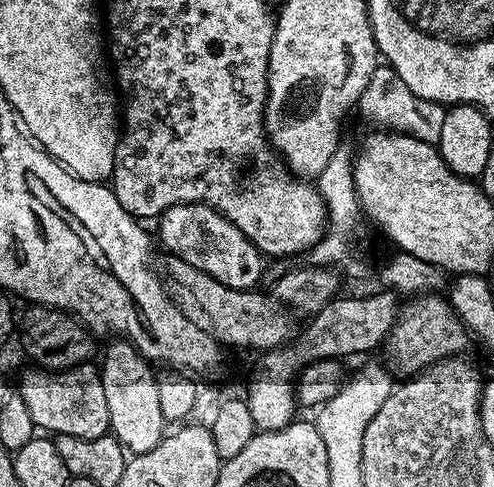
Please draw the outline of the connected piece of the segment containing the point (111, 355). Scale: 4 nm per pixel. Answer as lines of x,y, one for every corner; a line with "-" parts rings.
113,340
105,350
105,359
99,362
103,397
107,400
107,416
112,437
116,438
130,455
151,452
167,430
167,423
159,408
159,388
154,367
130,342

